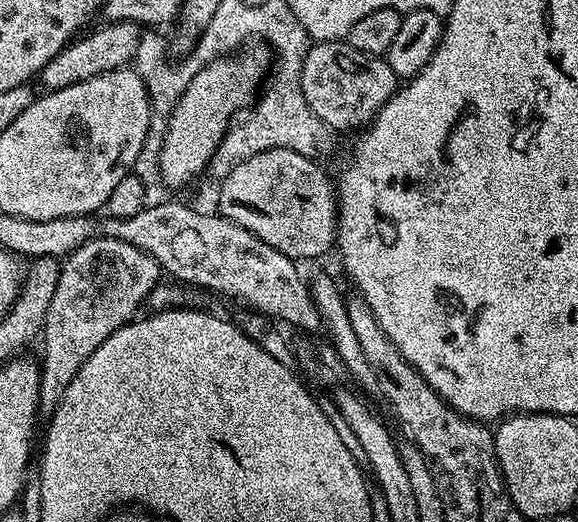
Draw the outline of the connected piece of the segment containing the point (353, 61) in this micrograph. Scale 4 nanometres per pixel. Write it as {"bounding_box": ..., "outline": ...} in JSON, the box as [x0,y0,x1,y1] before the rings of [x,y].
{"bounding_box":[302,40,398,134],"outline":[[[344,40],[313,43],[306,62],[302,62],[302,94],[306,94],[306,106],[336,134],[355,133],[371,124],[397,87],[398,77],[390,70],[387,59],[360,52]]]}

